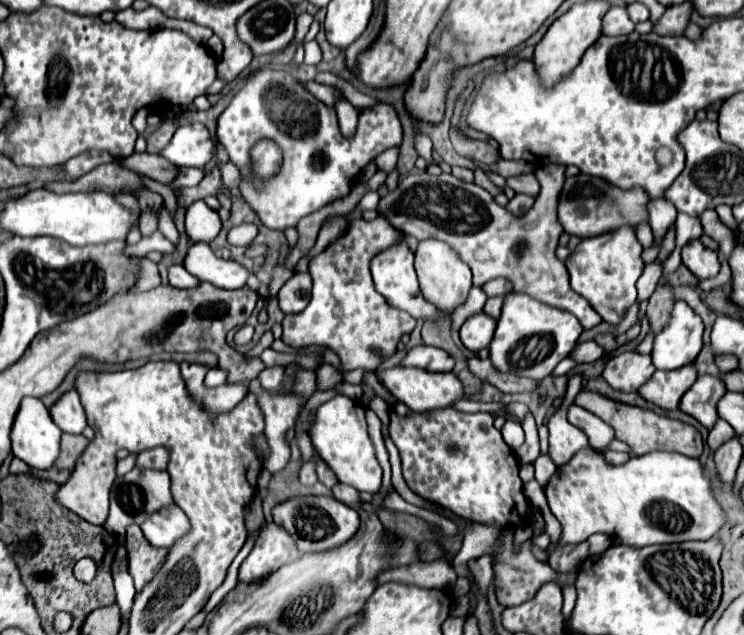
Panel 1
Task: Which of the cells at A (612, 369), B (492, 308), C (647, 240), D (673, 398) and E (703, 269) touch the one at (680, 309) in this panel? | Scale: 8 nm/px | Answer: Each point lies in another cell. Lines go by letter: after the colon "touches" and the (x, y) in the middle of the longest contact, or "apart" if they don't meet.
A: touches (652, 362)
B: apart
C: apart
D: touches (675, 369)
E: apart

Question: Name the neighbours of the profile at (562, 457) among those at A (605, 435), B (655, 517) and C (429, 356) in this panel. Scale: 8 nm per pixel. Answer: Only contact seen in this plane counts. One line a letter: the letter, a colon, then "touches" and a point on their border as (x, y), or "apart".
A: touches (575, 425)
B: touches (571, 456)
C: apart

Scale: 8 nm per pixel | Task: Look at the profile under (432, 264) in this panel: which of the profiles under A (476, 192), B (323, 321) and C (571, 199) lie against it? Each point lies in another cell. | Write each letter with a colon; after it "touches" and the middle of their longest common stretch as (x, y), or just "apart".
A: touches (455, 253)
B: apart
C: apart

